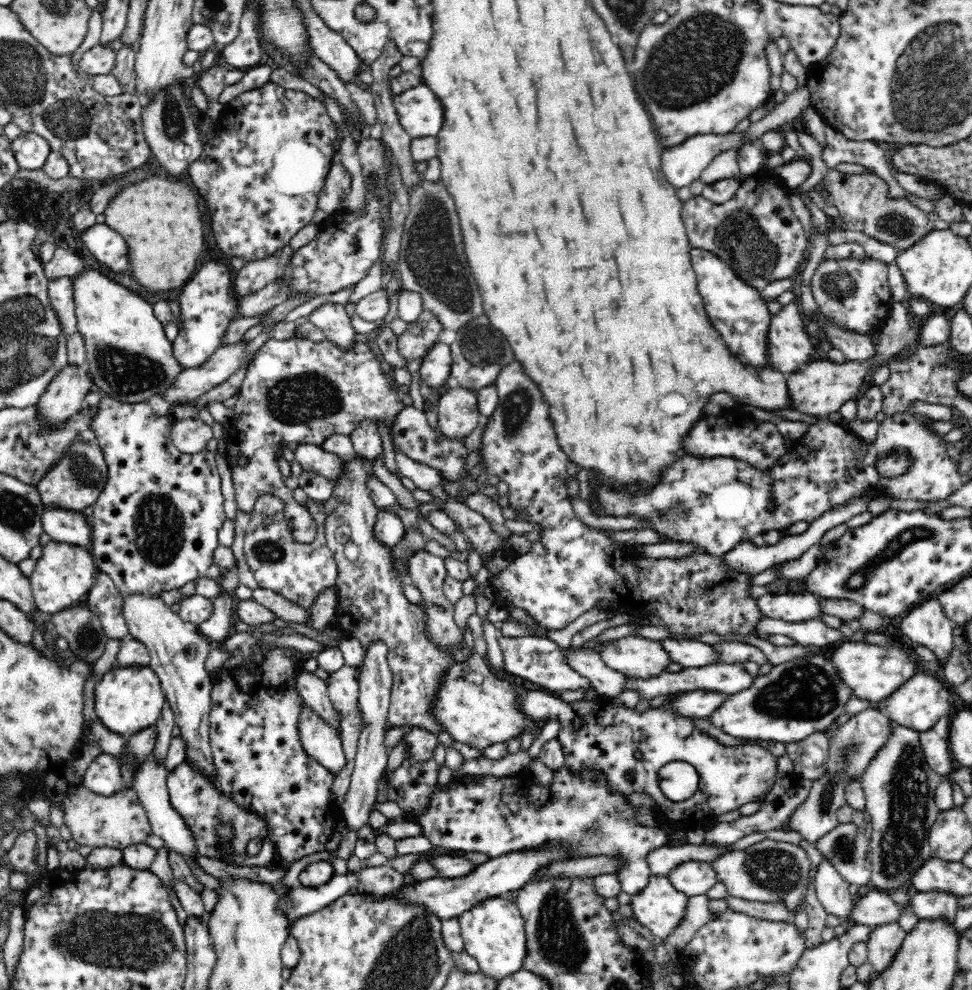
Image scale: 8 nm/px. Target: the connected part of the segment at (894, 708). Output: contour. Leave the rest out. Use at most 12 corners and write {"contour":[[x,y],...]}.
{"contour":[[918,672],[886,699],[897,726],[930,730],[950,708],[947,683]]}

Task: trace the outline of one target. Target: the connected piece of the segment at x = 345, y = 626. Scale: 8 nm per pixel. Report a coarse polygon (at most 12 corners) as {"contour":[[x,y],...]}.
{"contour":[[345,462],[324,503],[339,573],[332,622],[388,647],[389,728],[456,742],[432,708],[456,662],[406,599],[376,539],[372,462]]}

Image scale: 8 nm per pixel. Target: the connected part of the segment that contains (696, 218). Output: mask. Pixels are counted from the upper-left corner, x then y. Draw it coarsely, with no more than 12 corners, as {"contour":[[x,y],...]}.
{"contour":[[776,172],[681,206],[691,248],[758,291],[808,248]]}

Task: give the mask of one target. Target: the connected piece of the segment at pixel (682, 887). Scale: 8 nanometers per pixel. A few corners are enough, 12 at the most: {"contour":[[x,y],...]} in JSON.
{"contour":[[688,860],[667,877],[677,891],[706,895],[718,882],[711,863]]}

